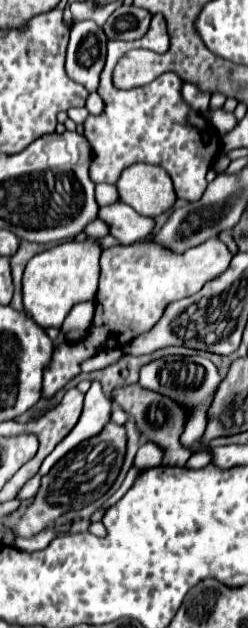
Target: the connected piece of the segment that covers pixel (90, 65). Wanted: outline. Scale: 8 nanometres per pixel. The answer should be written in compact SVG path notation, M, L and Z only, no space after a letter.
M76 22L70 30L70 42L66 50L66 74L82 84L88 92L96 92L100 84L100 72L106 62L106 36L92 22Z

